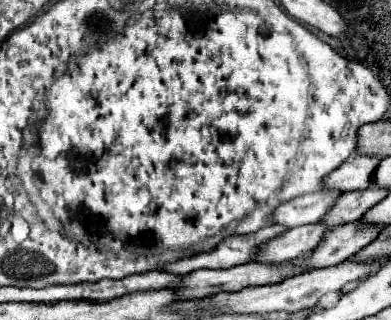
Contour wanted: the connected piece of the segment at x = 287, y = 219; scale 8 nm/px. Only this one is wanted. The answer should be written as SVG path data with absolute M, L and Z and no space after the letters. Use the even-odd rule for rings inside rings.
M318 191L318 193L306 193L300 197L294 197L286 203L282 203L276 211L272 221L286 225L286 227L300 227L308 223L318 223L324 213L332 207L340 191Z

